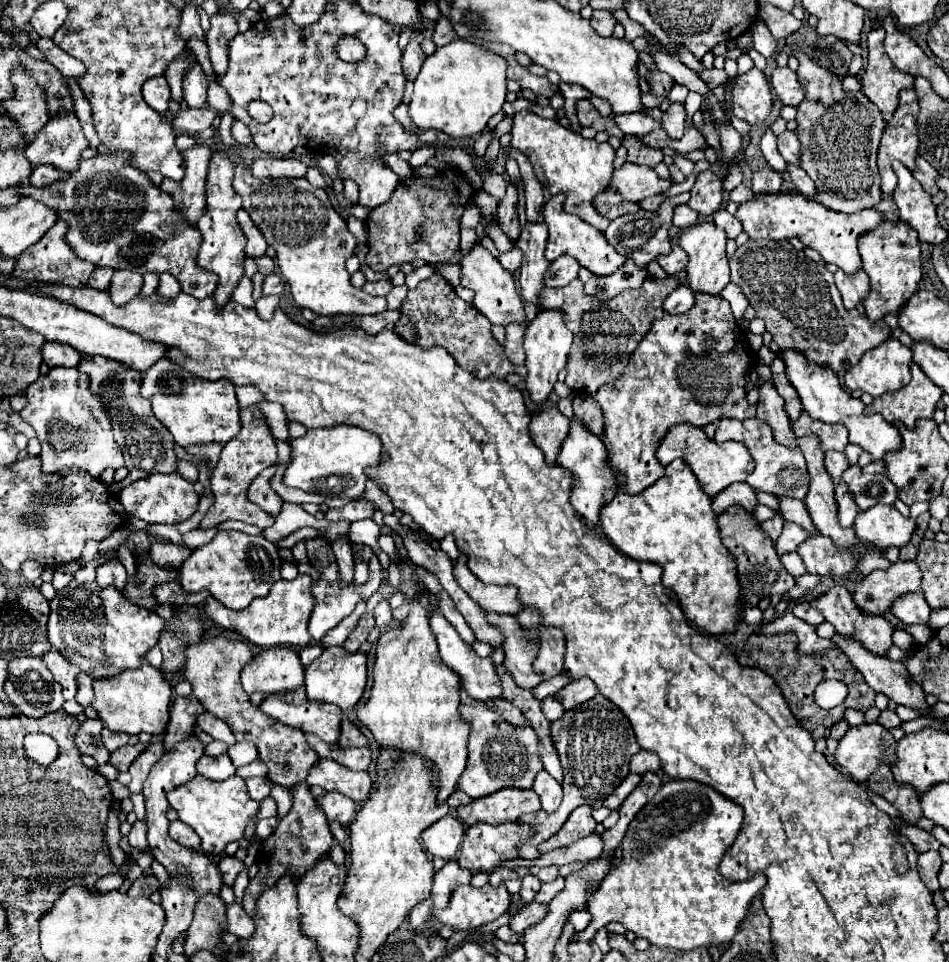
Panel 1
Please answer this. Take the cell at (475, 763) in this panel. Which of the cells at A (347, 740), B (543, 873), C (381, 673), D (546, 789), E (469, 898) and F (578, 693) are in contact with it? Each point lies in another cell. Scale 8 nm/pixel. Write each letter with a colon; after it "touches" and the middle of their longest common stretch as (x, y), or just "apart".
A: apart
B: apart
C: touches (467, 743)
D: touches (535, 777)
E: apart
F: apart

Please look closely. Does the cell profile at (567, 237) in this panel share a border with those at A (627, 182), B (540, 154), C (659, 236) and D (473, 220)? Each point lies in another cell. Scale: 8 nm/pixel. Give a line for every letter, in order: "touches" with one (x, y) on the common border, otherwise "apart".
A: apart
B: touches (575, 214)
C: touches (613, 246)
D: apart

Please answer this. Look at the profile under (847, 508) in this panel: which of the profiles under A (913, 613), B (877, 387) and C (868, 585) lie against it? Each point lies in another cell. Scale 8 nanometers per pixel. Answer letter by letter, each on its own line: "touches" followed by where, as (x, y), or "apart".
A: apart
B: apart
C: apart

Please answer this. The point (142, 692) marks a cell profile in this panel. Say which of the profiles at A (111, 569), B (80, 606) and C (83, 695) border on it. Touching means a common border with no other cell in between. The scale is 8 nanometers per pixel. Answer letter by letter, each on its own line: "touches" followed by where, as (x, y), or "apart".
A: apart
B: touches (120, 672)
C: touches (92, 692)

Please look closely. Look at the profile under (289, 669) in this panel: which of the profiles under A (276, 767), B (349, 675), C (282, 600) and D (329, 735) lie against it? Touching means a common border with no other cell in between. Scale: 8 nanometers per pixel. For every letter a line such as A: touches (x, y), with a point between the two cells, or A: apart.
A: touches (240, 673)
B: touches (303, 676)
C: touches (281, 645)
D: touches (285, 692)

